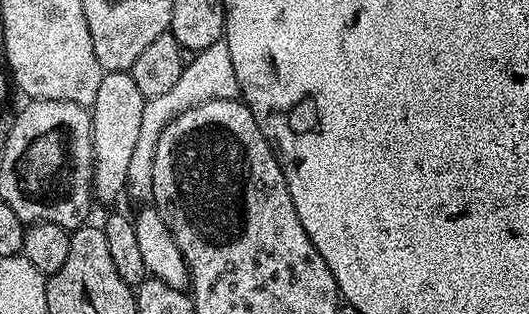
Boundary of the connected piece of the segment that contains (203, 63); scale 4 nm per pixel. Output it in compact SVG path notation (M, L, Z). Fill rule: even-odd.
M220 42L197 52L196 58L189 65L183 66L181 78L169 90L160 96L148 96L143 101L141 110L141 131L137 133L137 142L133 149L133 158L129 161L126 195L139 202L151 200L153 194L153 154L157 154L157 140L161 130L184 108L196 108L198 104L214 100L238 100L241 93L237 74L233 74L233 58L229 58L229 46Z

